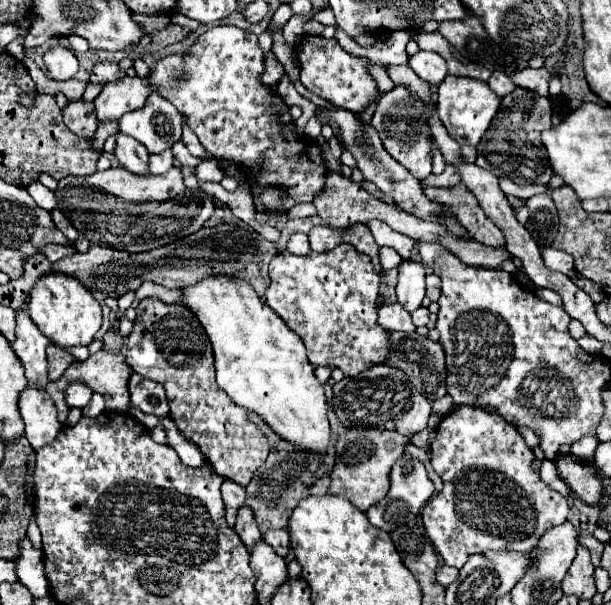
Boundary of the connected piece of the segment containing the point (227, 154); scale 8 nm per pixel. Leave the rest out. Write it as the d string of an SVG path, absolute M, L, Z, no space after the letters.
M213 26L205 34L199 36L197 44L187 54L171 54L161 58L155 64L155 70L147 78L121 78L119 82L109 82L103 86L101 94L93 100L95 104L95 116L99 122L113 122L119 120L123 114L137 110L145 104L147 96L151 94L149 84L155 84L161 88L161 96L167 98L177 106L181 114L189 118L191 130L197 134L199 142L205 146L209 154L215 158L239 164L247 176L251 176L261 186L279 186L285 190L285 202L277 212L287 212L293 204L299 202L311 202L313 192L321 188L325 182L327 166L321 158L321 150L315 140L299 138L295 134L295 124L291 120L287 104L279 98L277 92L269 90L261 84L259 76L263 74L263 52L257 44L257 36L251 32L245 32L237 26Z

